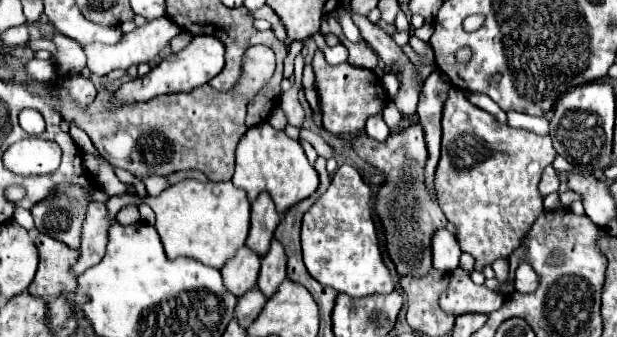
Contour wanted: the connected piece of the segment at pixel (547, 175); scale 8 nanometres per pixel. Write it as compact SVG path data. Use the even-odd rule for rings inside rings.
M548 165L548 167L544 169L544 173L542 173L542 181L540 181L540 185L538 185L540 195L546 197L548 193L558 191L558 185L560 185L560 181L558 181L558 173L554 171L552 165Z

